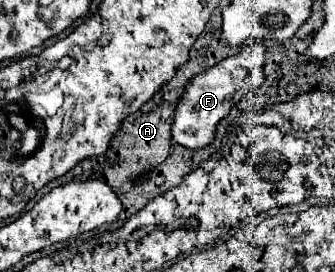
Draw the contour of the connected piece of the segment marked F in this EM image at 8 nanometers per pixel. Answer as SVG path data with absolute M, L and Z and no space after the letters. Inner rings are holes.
M250 43L238 55L226 57L222 63L212 69L196 75L186 87L186 95L180 99L174 123L172 123L172 139L174 143L186 149L202 149L214 141L216 125L230 113L230 109L252 89L256 89L264 81L264 45Z

